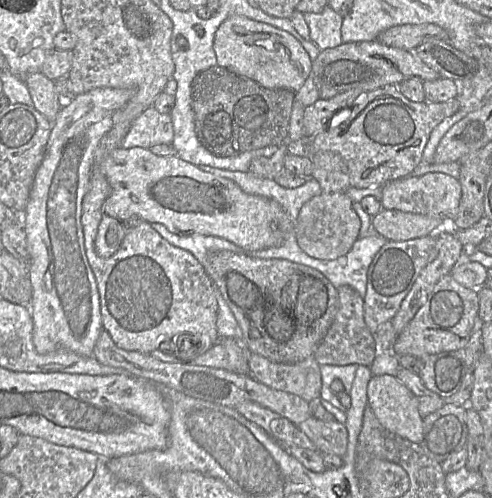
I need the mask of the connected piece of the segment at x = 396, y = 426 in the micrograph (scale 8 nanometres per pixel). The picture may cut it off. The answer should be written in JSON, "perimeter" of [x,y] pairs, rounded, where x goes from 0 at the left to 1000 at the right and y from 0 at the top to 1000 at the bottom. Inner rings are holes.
{"perimeter":[[[758,753],[746,779],[748,813],[789,865],[841,890],[860,882],[860,839],[843,793],[797,753]]]}

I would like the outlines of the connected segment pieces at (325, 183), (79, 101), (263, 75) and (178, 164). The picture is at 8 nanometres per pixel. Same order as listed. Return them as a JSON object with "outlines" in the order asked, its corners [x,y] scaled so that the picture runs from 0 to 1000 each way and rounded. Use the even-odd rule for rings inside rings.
{"outlines":[[[[636,301],[632,323],[636,343],[630,357],[640,359],[650,376],[652,388],[626,406],[622,406],[606,432],[600,456],[604,488],[608,496],[628,514],[650,522],[679,522],[699,514],[715,498],[720,486],[728,480],[734,456],[734,442],[717,420],[717,404],[703,390],[703,382],[713,376],[709,341],[695,315],[673,303]]],[[[189,179],[146,195],[140,205],[126,205],[126,217],[106,247],[89,317],[73,343],[53,418],[43,428],[65,572],[65,600],[59,612],[67,641],[65,683],[79,711],[98,711],[118,699],[132,699],[167,715],[187,715],[209,661],[197,566],[171,494],[167,404],[181,376],[195,299],[228,253],[232,225],[250,215],[268,191],[270,183],[262,179]]],[[[470,30],[443,54],[433,82],[441,131],[553,181],[604,185],[632,149],[634,122],[587,66],[496,32]]],[[[240,295],[226,303],[211,319],[207,327],[207,345],[226,376],[226,388],[209,412],[209,426],[211,430],[232,436],[244,444],[252,442],[258,460],[266,446],[295,444],[305,450],[325,448],[331,450],[346,466],[360,472],[409,470],[439,474],[459,480],[498,502],[533,502],[549,496],[563,496],[573,490],[581,468],[589,462],[591,442],[577,420],[561,404],[533,394],[502,390],[474,363],[411,343],[404,335],[370,321],[360,313],[321,313],[311,309],[303,299],[285,295],[270,295],[262,299]]]]}

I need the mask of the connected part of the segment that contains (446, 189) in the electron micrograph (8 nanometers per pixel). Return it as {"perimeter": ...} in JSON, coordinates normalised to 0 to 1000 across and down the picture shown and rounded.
{"perimeter":[[[872,345],[856,353],[825,353],[780,369],[772,406],[776,420],[868,432],[915,450],[931,426],[937,388],[937,371],[927,355],[900,345]]]}

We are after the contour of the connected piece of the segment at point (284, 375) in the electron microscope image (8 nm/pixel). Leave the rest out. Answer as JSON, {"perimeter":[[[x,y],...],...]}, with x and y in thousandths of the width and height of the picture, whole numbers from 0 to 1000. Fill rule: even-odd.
{"perimeter":[[[510,709],[506,755],[559,783],[608,795],[622,807],[650,799],[650,733],[636,717],[604,729],[559,729]]]}

